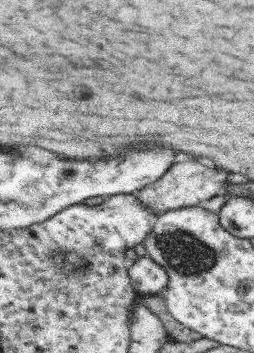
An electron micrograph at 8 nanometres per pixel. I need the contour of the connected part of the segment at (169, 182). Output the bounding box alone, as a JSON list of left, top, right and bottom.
[139,161,222,216]

